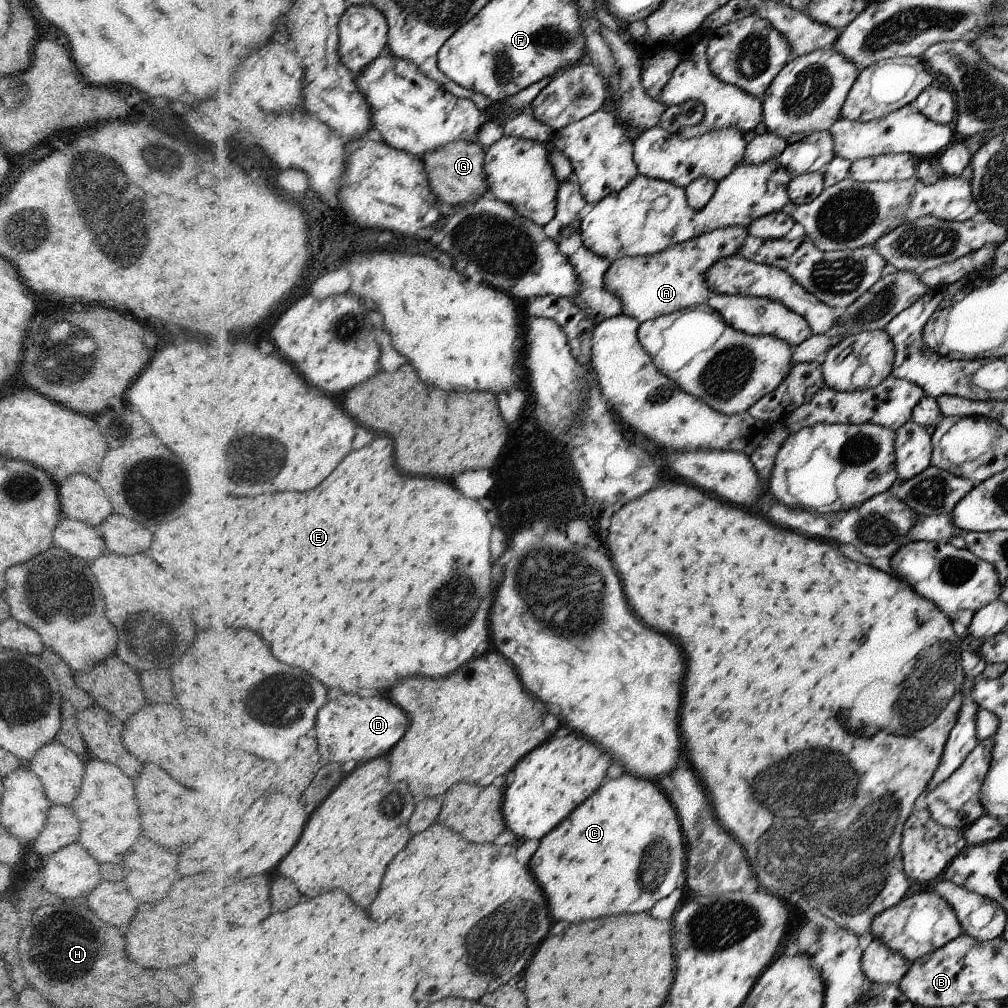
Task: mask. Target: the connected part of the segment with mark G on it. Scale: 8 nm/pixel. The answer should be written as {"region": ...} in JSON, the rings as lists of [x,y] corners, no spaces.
{"region":[[[478,140],[454,141],[440,151],[431,153],[424,158],[426,172],[431,188],[440,201],[458,207],[477,202],[484,194],[488,194],[489,185],[484,175],[486,149]]]}

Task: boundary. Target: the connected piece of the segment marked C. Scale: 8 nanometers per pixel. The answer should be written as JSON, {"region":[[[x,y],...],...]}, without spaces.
{"region":[[[624,774],[616,779],[608,779],[600,790],[596,790],[590,798],[587,798],[578,808],[564,818],[560,822],[560,826],[556,826],[556,830],[552,830],[552,834],[548,834],[548,838],[542,837],[539,841],[536,852],[529,860],[528,866],[534,875],[536,882],[539,883],[543,893],[546,895],[550,912],[556,920],[566,920],[566,922],[584,922],[584,920],[599,919],[602,916],[610,916],[610,914],[624,914],[624,912],[638,912],[638,910],[648,910],[652,908],[660,898],[666,898],[679,884],[683,881],[684,872],[687,865],[686,839],[684,838],[683,828],[680,820],[676,818],[676,812],[672,810],[670,802],[664,798],[664,794],[656,788],[656,783],[648,780],[640,780],[634,778],[630,774]]]}

